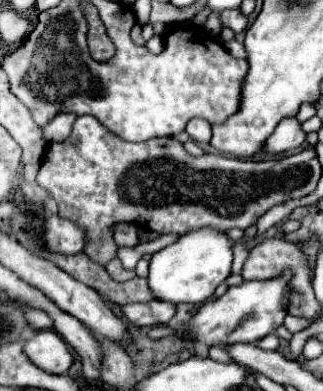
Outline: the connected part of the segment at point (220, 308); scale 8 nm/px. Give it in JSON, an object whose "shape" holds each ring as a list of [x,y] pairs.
{"shape":[[[283,271],[279,277],[269,281],[243,281],[241,285],[229,287],[219,299],[207,301],[189,323],[189,337],[203,341],[205,345],[233,345],[233,343],[257,343],[265,335],[273,333],[287,315],[291,273]]]}

